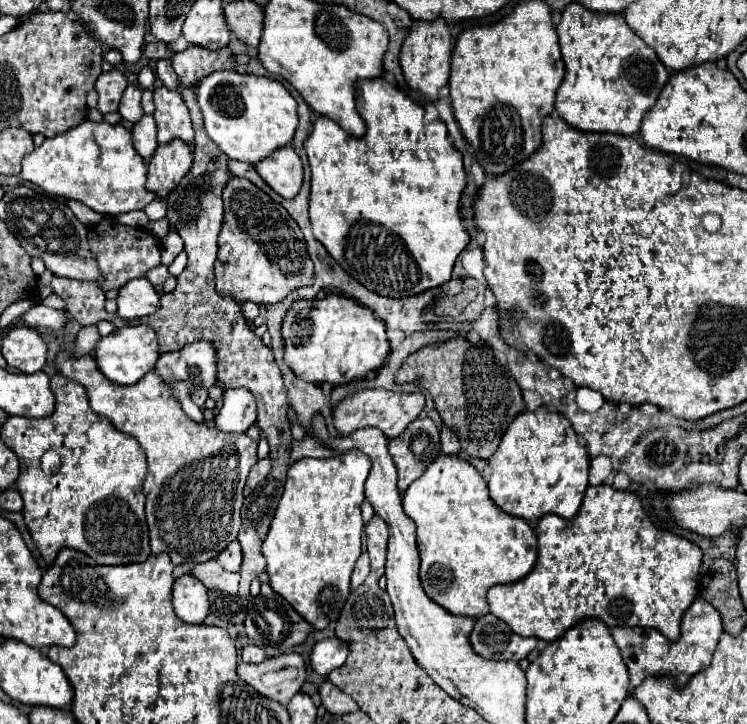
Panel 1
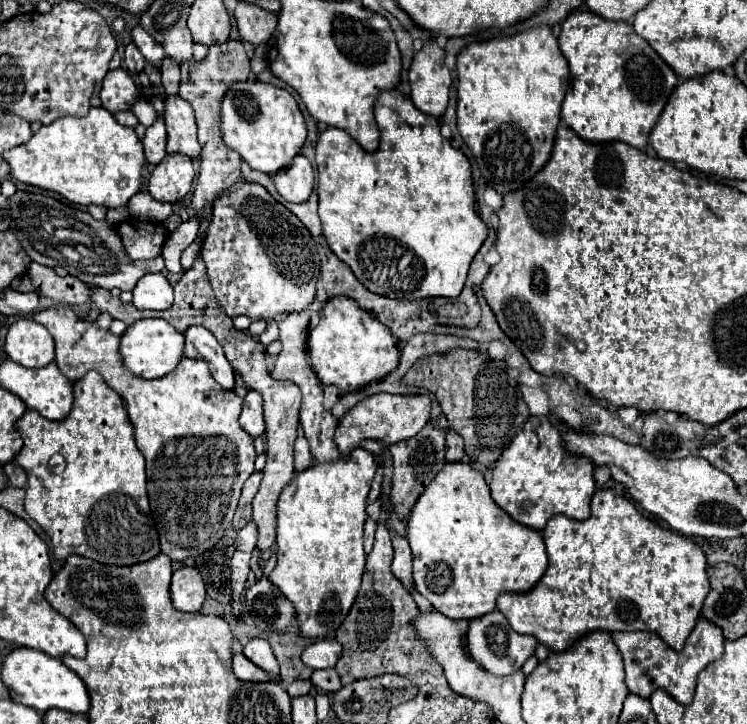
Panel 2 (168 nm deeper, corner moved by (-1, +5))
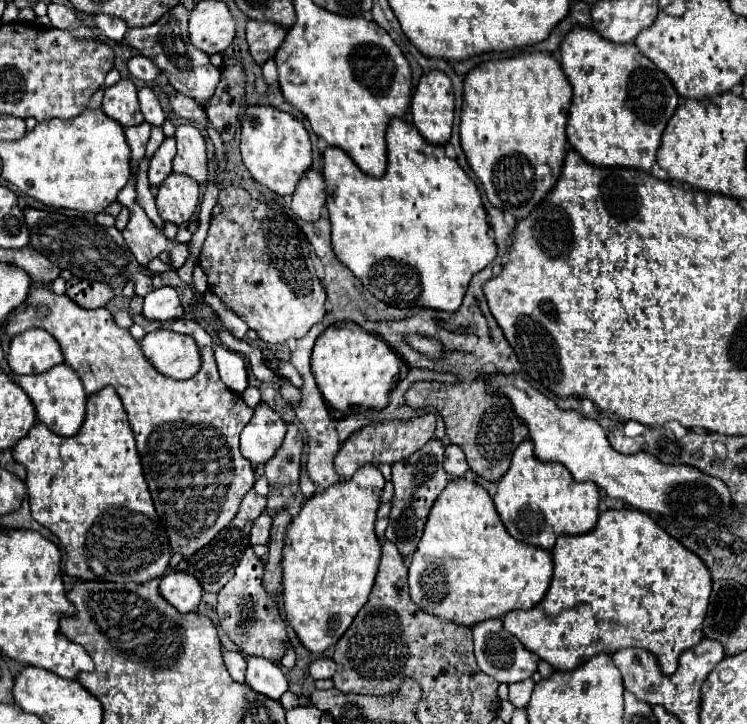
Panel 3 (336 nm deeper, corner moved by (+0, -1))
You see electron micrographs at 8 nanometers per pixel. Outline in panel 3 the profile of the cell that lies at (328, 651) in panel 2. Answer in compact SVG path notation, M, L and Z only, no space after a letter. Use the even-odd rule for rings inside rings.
M317 657L309 665L309 675L313 679L329 679L335 675L335 661L331 657Z

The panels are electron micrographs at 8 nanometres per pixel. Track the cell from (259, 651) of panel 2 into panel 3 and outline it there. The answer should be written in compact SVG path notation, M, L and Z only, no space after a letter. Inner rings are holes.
M247 655L247 685L261 695L279 699L287 691L287 677L273 661Z

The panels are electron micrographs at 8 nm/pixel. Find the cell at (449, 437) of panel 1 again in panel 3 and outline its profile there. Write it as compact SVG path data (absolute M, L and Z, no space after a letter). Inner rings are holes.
M449 443L445 447L445 463L443 463L445 471L451 475L451 477L463 477L469 469L467 465L467 459L465 459L465 453L459 445L453 445Z

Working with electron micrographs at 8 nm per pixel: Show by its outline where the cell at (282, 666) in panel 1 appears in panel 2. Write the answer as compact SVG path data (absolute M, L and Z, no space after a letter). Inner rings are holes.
M234 653L234 673L238 679L242 681L270 681L270 677L266 675L266 671L262 671L260 667L256 667L246 655L242 653Z

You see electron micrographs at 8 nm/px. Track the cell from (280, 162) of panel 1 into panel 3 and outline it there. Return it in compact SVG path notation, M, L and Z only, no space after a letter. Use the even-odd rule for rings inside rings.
M309 169L301 177L295 187L295 193L289 199L289 207L297 217L305 221L317 221L325 207L325 183L319 171Z

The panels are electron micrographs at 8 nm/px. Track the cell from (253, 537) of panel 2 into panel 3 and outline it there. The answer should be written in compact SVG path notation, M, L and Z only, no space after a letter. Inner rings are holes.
M259 515L251 527L251 537L249 537L249 543L255 547L255 545L265 545L269 543L269 529L271 529L271 517L269 515Z

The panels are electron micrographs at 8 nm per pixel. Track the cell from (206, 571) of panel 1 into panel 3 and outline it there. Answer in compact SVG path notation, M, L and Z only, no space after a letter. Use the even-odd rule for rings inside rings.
M247 549L235 569L235 577L219 591L217 615L227 637L235 645L239 645L241 653L259 655L269 661L279 661L283 655L283 641L287 641L287 631L281 621L277 603L271 597L267 597L265 589L261 587L261 579L263 561L255 557L253 549Z

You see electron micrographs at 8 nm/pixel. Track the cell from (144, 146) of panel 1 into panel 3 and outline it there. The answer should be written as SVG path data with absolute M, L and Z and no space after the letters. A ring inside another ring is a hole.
M165 137L161 147L151 157L151 167L149 167L149 183L151 185L159 187L163 183L163 179L171 173L173 155L175 155L175 139L173 137Z

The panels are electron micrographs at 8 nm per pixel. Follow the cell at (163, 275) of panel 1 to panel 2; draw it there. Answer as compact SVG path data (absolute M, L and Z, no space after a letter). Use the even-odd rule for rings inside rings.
M16 191L10 197L10 213L12 229L32 261L46 267L64 267L70 275L78 277L88 285L132 291L140 277L148 273L160 273L164 269L162 257L142 263L130 261L130 257L126 257L126 251L122 249L122 239L118 237L118 231L108 221L98 221L88 211L62 203L54 197Z

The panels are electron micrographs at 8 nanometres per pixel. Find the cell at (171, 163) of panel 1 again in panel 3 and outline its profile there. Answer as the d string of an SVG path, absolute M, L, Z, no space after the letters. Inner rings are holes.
M171 173L157 189L157 211L163 221L187 223L199 201L199 185L189 175Z

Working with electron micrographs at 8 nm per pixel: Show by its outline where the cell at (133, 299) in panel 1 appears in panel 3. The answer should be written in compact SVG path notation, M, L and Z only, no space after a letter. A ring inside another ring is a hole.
M157 287L143 299L143 315L147 319L167 321L167 319L179 319L183 311L183 305L177 297L177 291L173 287Z

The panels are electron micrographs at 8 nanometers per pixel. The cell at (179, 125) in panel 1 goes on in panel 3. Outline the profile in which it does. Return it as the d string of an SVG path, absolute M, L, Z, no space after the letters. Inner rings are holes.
M179 125L175 131L177 155L173 171L193 177L197 183L207 181L207 151L201 131L195 125Z

